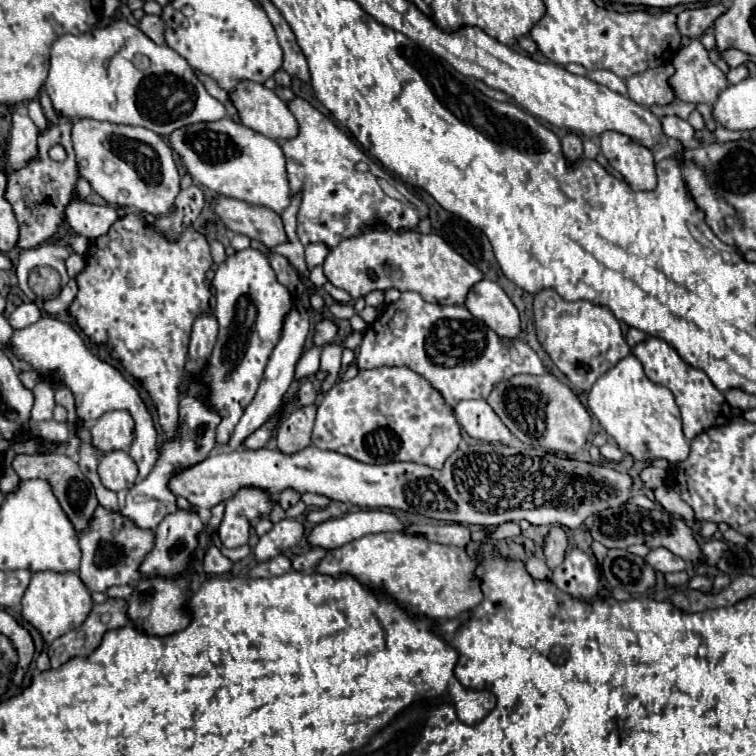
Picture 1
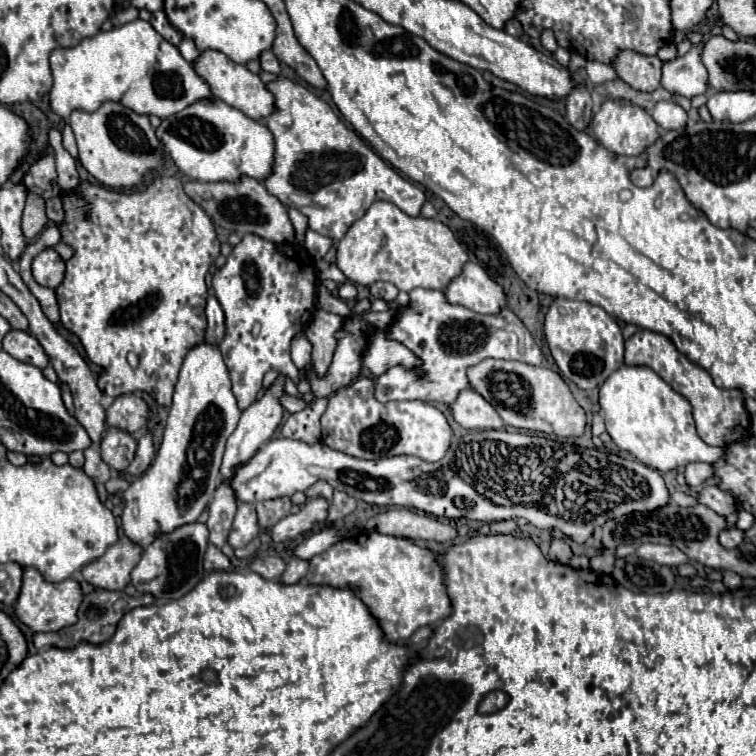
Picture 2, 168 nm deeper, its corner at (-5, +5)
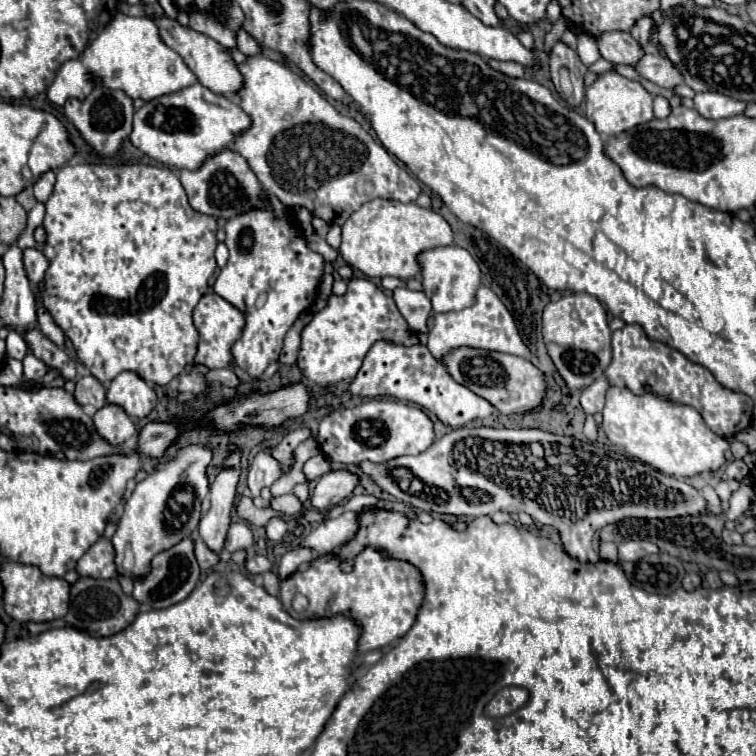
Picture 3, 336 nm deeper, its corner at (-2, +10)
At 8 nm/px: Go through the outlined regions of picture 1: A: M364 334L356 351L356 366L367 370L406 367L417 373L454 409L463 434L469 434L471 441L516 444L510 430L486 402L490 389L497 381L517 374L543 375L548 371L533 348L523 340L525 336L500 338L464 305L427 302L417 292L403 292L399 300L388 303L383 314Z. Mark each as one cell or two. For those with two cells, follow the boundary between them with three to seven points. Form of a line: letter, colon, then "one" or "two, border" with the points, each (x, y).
A: two, border (485, 400), (481, 398), (461, 400), (454, 408)

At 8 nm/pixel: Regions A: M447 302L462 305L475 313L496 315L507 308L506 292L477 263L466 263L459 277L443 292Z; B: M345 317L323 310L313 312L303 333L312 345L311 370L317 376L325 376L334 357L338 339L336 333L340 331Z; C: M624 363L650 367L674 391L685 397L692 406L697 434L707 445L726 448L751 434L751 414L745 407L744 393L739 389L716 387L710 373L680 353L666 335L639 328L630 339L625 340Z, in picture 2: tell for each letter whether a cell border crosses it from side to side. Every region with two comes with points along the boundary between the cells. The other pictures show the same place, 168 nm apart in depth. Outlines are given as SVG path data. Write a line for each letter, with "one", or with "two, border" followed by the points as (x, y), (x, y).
A: one
B: one
C: one

